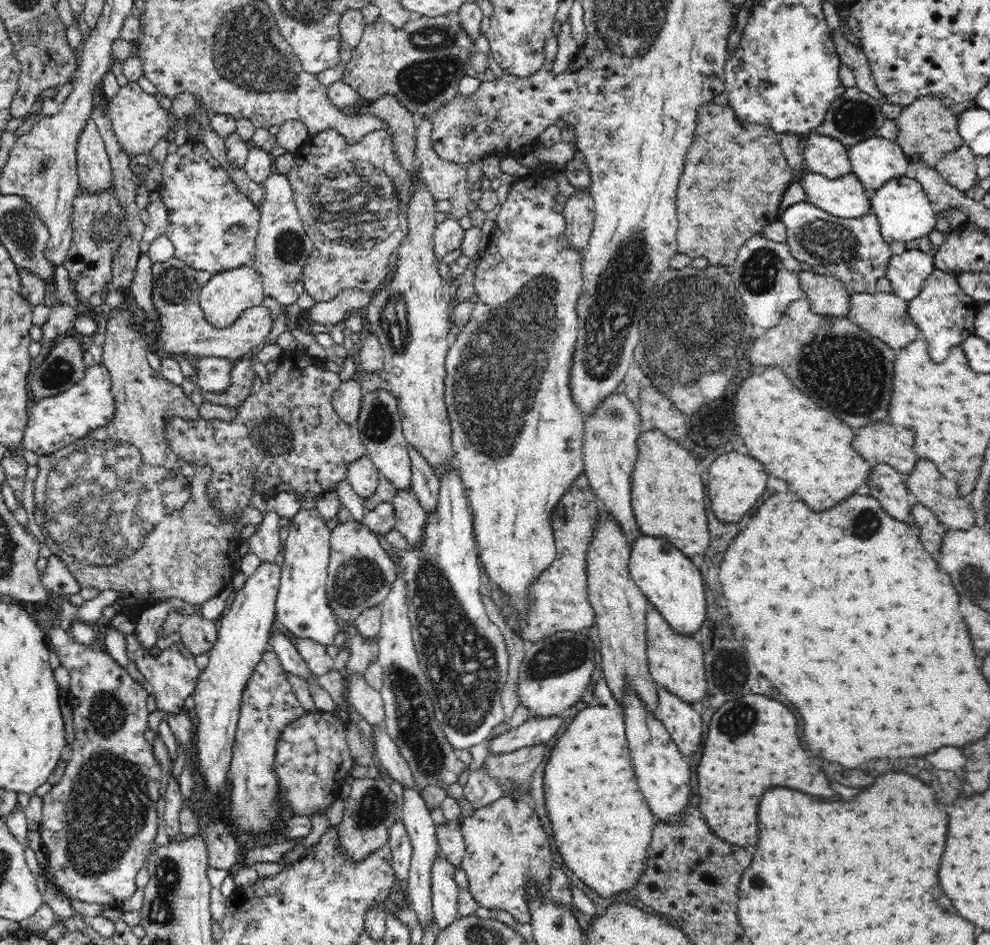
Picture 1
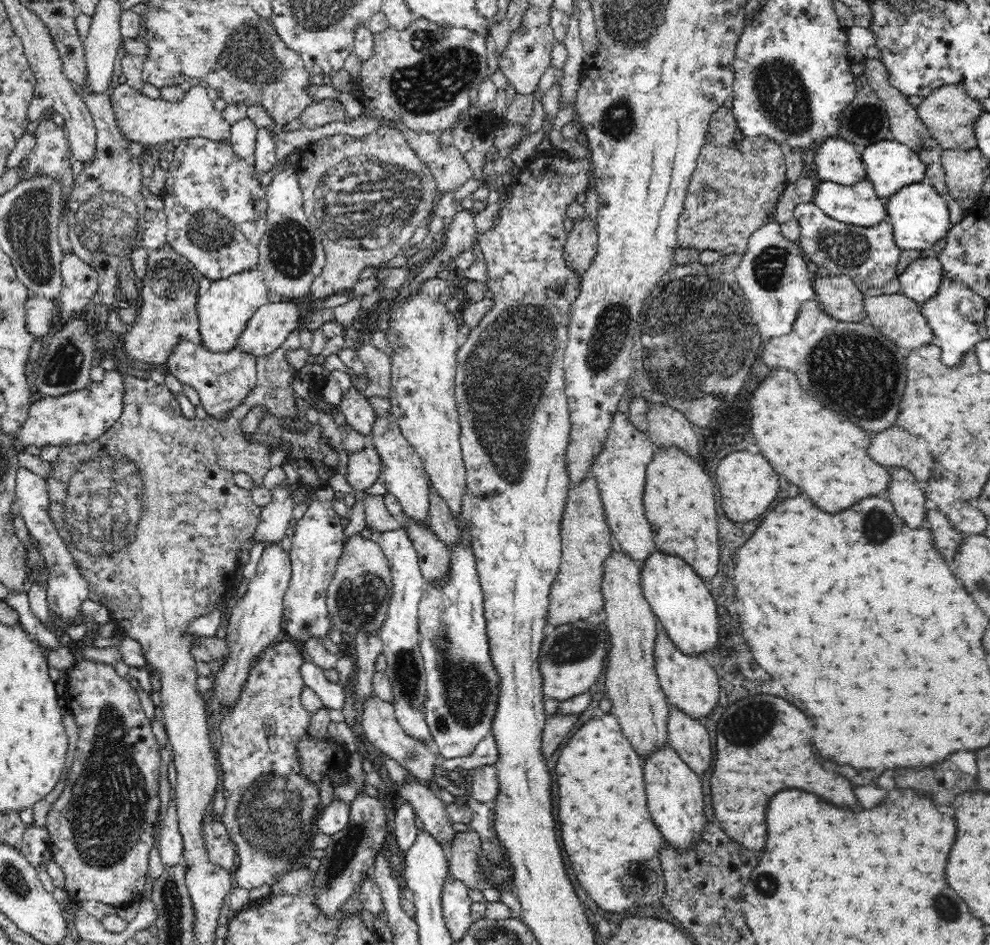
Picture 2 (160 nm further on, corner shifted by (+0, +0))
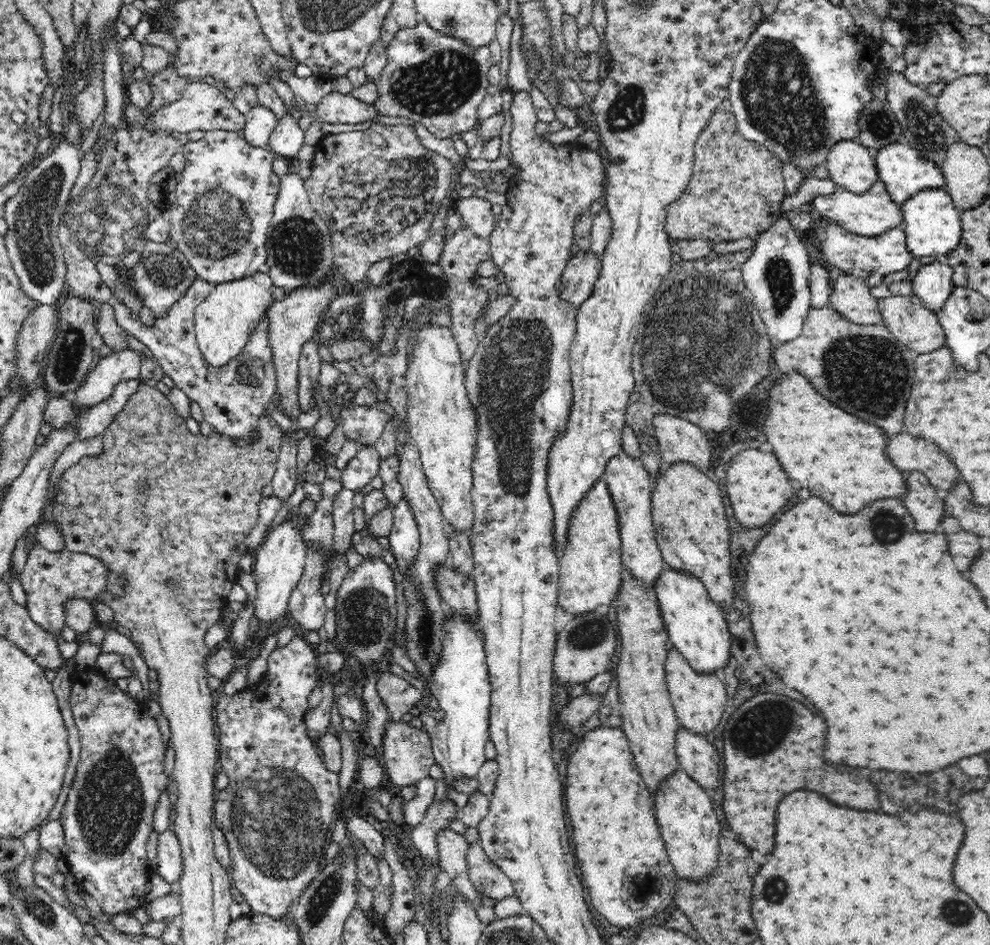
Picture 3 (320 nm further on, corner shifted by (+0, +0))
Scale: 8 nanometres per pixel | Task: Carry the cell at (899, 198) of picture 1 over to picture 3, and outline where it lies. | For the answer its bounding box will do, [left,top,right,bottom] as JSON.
[900,187,961,259]

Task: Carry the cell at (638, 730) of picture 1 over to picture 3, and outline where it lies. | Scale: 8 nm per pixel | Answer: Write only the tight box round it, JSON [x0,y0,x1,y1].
[653,767,722,881]

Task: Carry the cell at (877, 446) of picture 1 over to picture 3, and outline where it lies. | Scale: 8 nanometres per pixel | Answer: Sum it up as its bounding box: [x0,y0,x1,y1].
[886,434,962,492]

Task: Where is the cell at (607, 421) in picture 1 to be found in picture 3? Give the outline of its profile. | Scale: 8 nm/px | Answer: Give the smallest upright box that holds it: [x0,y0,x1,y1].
[602,448,666,591]

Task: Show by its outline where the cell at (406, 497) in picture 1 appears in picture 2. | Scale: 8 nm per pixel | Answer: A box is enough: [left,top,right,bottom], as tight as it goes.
[400,514,450,585]

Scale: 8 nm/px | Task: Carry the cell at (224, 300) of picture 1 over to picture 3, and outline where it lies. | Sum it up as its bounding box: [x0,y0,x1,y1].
[195,270,273,366]

